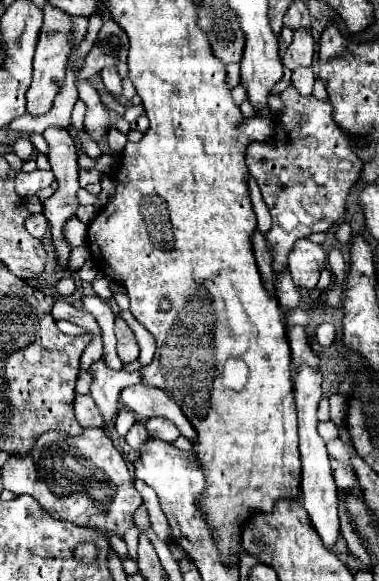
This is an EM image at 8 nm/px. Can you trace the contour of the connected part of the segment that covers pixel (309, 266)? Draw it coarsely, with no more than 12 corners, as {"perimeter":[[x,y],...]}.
{"perimeter":[[307,238],[289,252],[289,274],[303,290],[315,290],[327,254]]}

